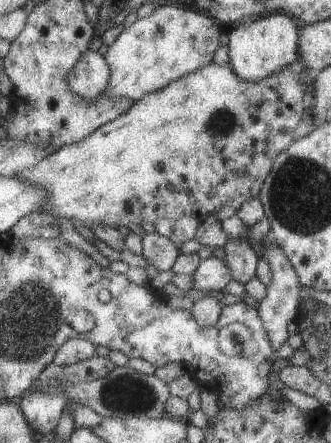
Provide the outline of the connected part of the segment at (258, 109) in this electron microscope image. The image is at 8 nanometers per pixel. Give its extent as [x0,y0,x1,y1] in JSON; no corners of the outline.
[17,62,313,228]

